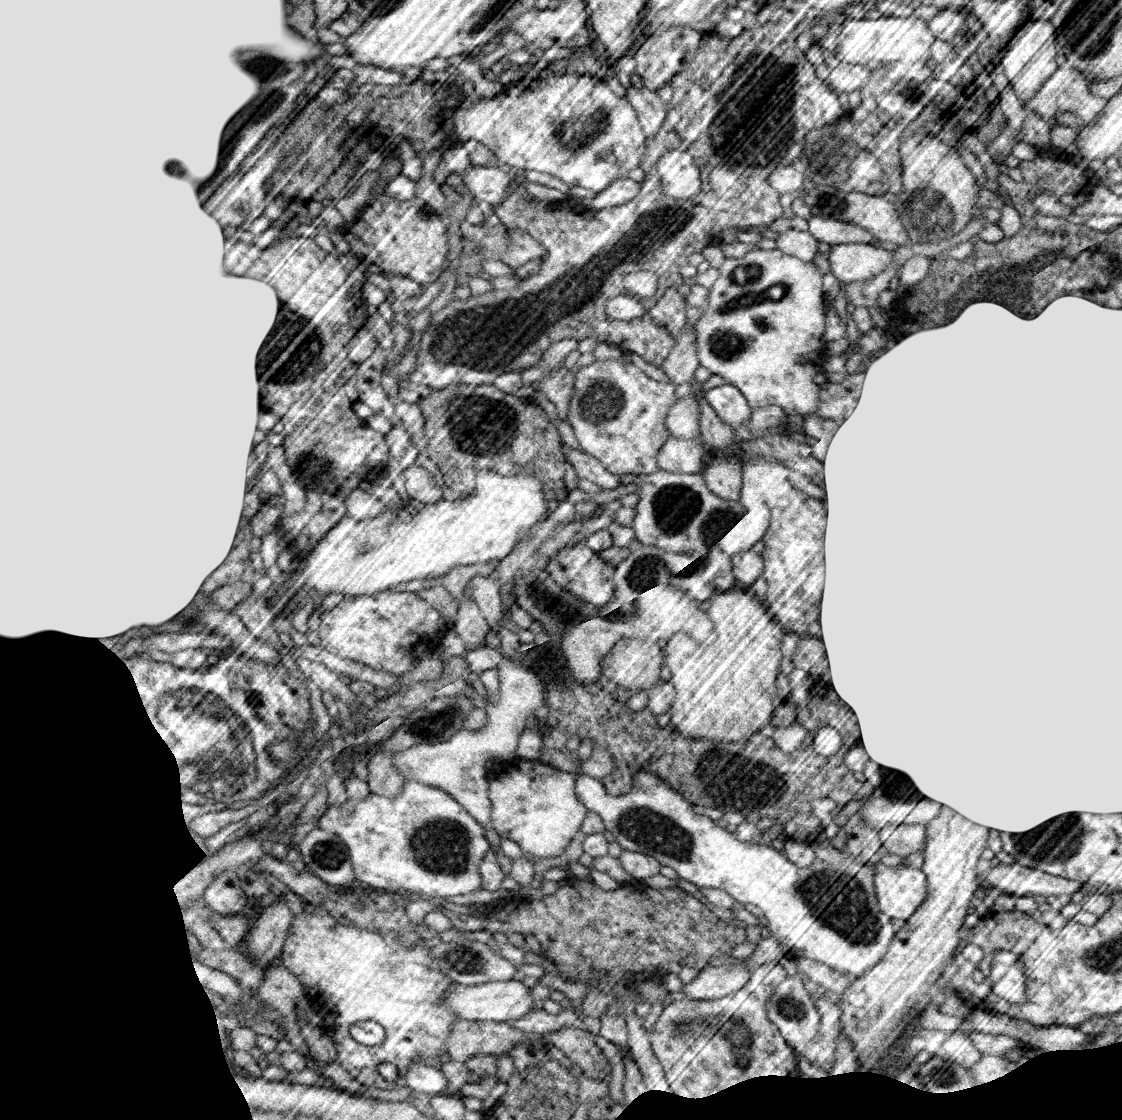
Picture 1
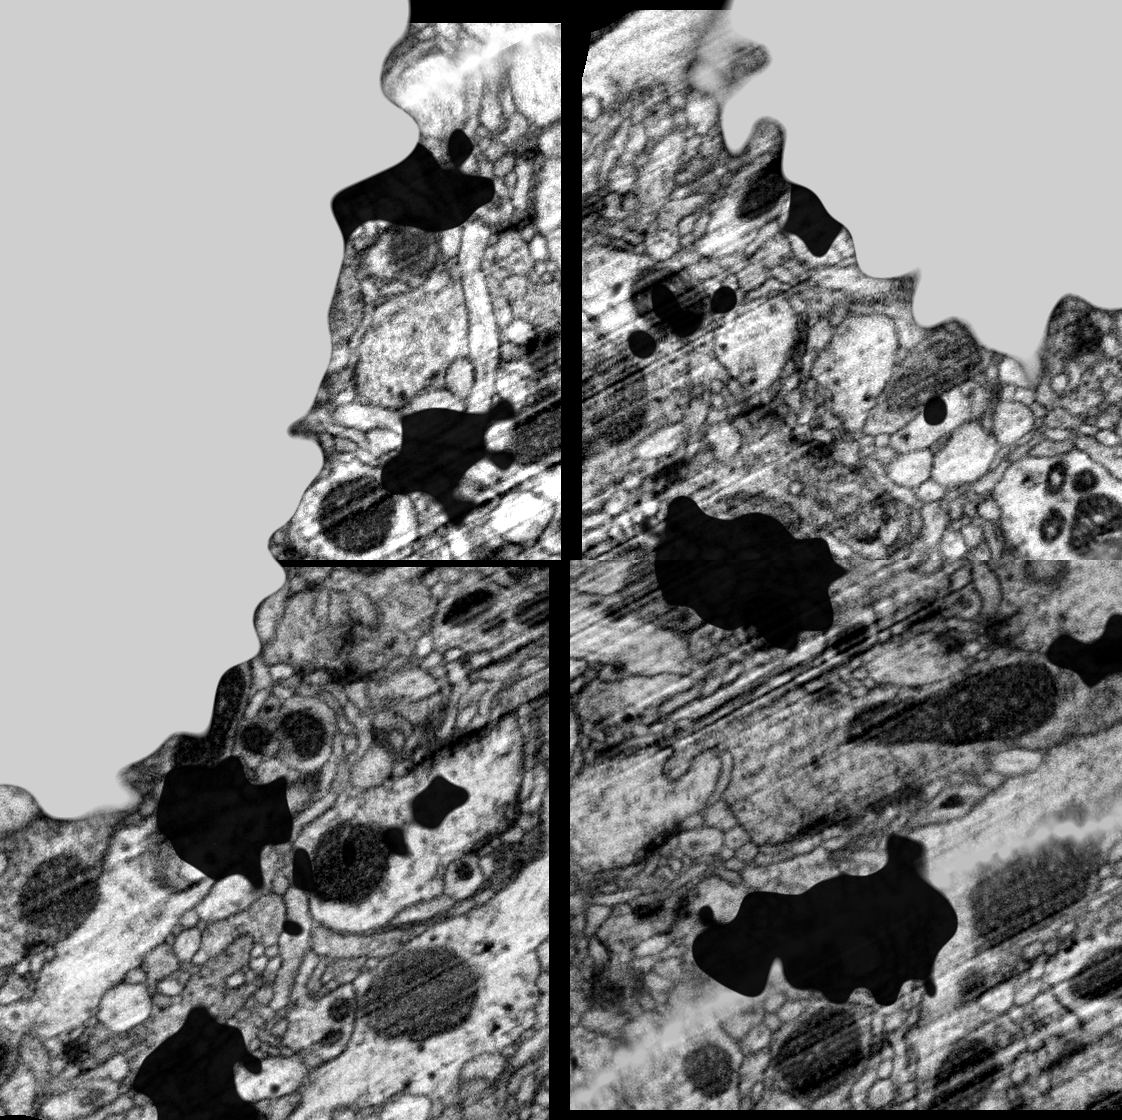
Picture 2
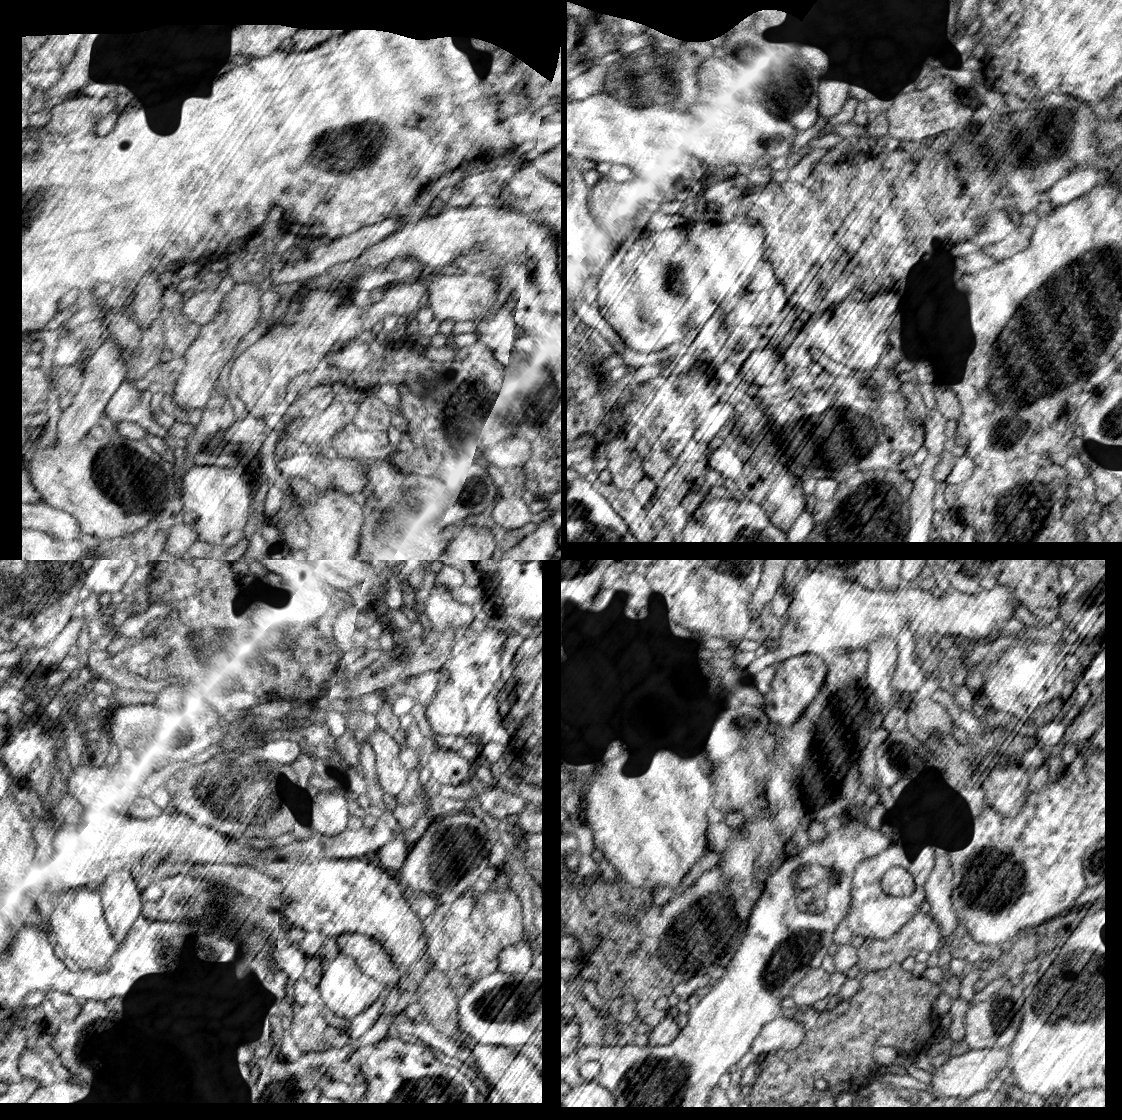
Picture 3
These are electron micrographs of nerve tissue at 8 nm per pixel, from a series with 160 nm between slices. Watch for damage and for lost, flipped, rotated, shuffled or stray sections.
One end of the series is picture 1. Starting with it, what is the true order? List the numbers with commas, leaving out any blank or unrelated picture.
1, 3, 2

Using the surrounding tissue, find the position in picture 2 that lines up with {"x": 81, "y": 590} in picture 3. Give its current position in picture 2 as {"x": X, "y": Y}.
{"x": 643, "y": 455}

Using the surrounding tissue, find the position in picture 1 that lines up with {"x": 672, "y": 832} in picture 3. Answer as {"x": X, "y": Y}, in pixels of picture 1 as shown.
{"x": 711, "y": 667}

